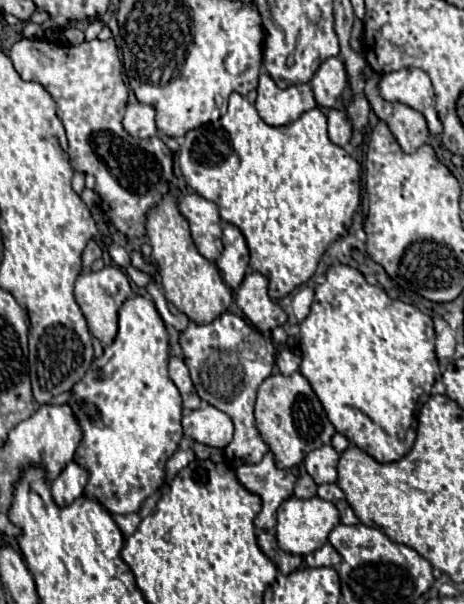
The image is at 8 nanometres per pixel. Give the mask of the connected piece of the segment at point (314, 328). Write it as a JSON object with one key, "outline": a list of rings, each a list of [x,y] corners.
{"outline":[[[336,264],[336,266],[330,266],[326,270],[324,282],[316,284],[312,312],[300,324],[300,352],[302,352],[300,372],[304,374],[304,378],[314,388],[314,392],[320,398],[320,402],[322,402],[326,414],[328,414],[328,420],[332,422],[332,426],[336,428],[336,432],[340,432],[342,436],[346,436],[352,444],[356,444],[360,450],[364,450],[366,454],[370,454],[374,460],[378,460],[378,462],[396,462],[396,460],[400,460],[402,456],[406,456],[412,450],[414,440],[416,440],[416,430],[410,430],[410,428],[412,428],[412,424],[416,420],[416,412],[430,398],[430,390],[432,390],[436,378],[440,376],[440,366],[438,366],[436,346],[434,344],[436,344],[436,332],[434,332],[432,318],[428,314],[420,312],[414,304],[406,304],[402,300],[392,300],[382,288],[378,288],[374,284],[368,284],[360,270],[344,266],[344,264]]]}

